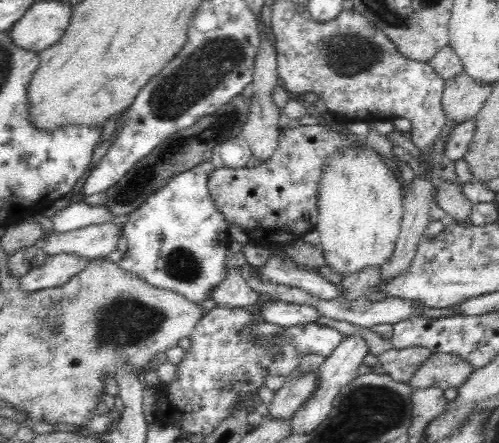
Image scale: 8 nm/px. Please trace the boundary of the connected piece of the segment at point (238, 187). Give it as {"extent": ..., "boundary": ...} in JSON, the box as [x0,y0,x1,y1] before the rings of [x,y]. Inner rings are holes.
{"extent":[208,122,350,249],"boundary":[[[319,122],[315,125],[299,125],[295,128],[282,128],[278,135],[276,151],[262,163],[248,168],[212,169],[208,175],[208,193],[214,206],[224,214],[226,225],[239,225],[252,241],[271,249],[272,246],[288,245],[296,239],[302,239],[307,231],[315,229],[319,209],[317,208],[317,185],[323,174],[327,159],[336,152],[341,152],[350,145],[350,137],[330,130]]]}

